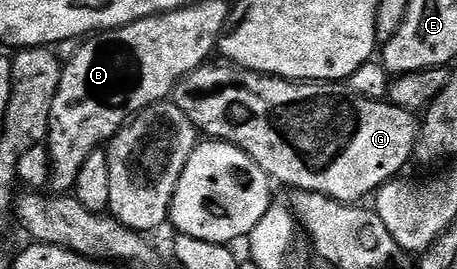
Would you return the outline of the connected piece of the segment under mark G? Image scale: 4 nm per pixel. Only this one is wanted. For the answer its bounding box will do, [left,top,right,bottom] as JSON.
[173,60,420,203]

